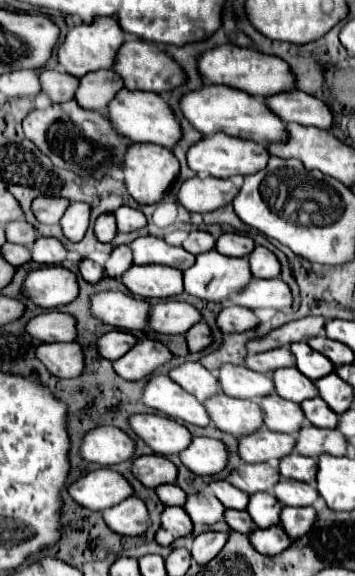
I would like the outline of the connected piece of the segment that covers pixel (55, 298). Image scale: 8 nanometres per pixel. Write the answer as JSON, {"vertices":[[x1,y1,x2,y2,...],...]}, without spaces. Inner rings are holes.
{"vertices":[[61,265,31,271,23,283,23,293,43,309,71,303,79,295,77,275]]}

